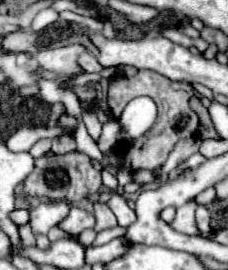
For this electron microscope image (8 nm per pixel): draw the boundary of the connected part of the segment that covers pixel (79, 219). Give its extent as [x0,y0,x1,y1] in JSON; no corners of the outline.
[58,208,96,236]

